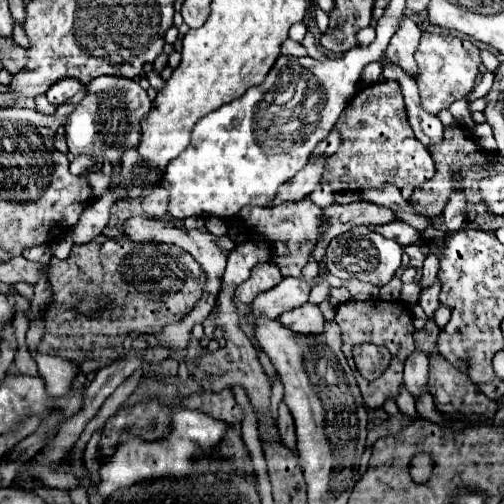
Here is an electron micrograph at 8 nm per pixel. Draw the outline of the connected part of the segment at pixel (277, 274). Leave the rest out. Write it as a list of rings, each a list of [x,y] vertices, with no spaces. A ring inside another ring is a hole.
[[[257,263],[253,267],[253,271],[251,271],[251,277],[235,289],[235,297],[241,303],[249,305],[255,299],[257,293],[273,289],[281,279],[283,277],[281,277],[281,271],[279,271],[277,265],[273,265],[273,263]]]

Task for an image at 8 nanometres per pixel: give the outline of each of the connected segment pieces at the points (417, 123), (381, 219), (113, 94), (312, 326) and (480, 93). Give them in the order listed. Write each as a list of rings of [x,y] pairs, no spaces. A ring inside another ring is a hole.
[[[385,63],[383,77],[393,79],[393,81],[397,81],[401,85],[401,91],[403,91],[403,97],[405,97],[405,105],[407,105],[409,123],[413,127],[415,137],[425,147],[441,143],[441,139],[443,139],[443,125],[437,119],[437,115],[431,115],[431,113],[427,113],[421,107],[421,97],[419,97],[417,83],[401,67],[395,67],[393,63]]]
[[[357,201],[349,205],[331,205],[323,211],[323,219],[329,223],[329,227],[319,237],[311,257],[315,261],[323,261],[325,249],[331,243],[331,239],[339,237],[341,233],[347,233],[355,225],[381,225],[391,223],[395,219],[395,213],[387,207],[377,207],[367,201]]]
[[[99,77],[87,85],[85,99],[73,111],[65,125],[65,137],[69,143],[69,153],[73,155],[91,155],[105,157],[111,163],[119,161],[119,157],[127,149],[135,149],[141,139],[139,121],[151,111],[151,99],[145,89],[133,79],[119,77]]]
[[[311,303],[285,311],[283,315],[279,315],[279,321],[281,325],[287,325],[293,333],[299,333],[299,335],[319,335],[323,333],[323,325],[325,325],[325,319],[319,307]]]
[[[485,73],[483,75],[483,79],[475,85],[475,89],[471,91],[471,97],[467,97],[467,103],[471,105],[473,101],[477,101],[479,97],[485,97],[487,93],[489,93],[489,89],[491,89],[491,83],[493,83],[493,73]]]

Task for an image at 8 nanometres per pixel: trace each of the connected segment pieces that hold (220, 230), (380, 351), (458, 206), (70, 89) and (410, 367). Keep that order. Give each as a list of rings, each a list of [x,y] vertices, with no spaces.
[[[212,217],[207,218],[204,221],[205,226],[212,234],[221,236],[228,233],[228,225],[223,219]]]
[[[355,345],[353,347],[353,359],[357,365],[357,371],[367,379],[373,381],[377,379],[389,365],[391,353],[387,347],[377,347],[377,345]]]
[[[457,191],[449,197],[447,207],[443,209],[443,223],[447,227],[447,231],[457,231],[463,223],[465,223],[465,215],[467,215],[467,197],[465,191]]]
[[[61,79],[61,83],[55,83],[55,87],[51,87],[51,91],[47,91],[47,99],[51,105],[63,105],[69,99],[73,99],[83,87],[79,87],[79,83],[75,83],[75,79]]]
[[[415,351],[405,363],[405,387],[415,401],[423,395],[427,387],[427,377],[429,377],[427,367],[429,367],[429,359],[427,355],[421,355],[421,351]]]

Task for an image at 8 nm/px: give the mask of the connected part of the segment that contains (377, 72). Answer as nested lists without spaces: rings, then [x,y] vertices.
[[[374,61],[365,66],[365,69],[363,69],[361,77],[360,77],[360,83],[363,87],[376,83],[382,73],[383,69],[383,63],[379,61]]]

